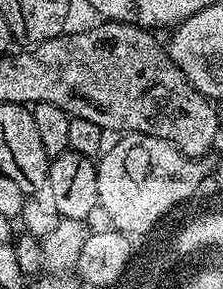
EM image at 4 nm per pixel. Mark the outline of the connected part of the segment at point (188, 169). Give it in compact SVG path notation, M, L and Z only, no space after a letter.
M128 132L126 134L120 135L118 137L119 140L116 142L115 145L108 147L106 151L102 153L98 157L97 160L97 194L99 195L99 208L101 209L101 212L104 212L105 215L107 215L107 220L112 229L116 232L126 232L128 234L138 234L141 232L149 232L152 231L160 223L159 220L162 218L163 215L166 214L167 211L170 210L170 208L175 208L178 206L179 203L182 202L182 200L187 200L190 198L191 195L194 194L195 191L199 188L199 183L202 182L203 176L201 173L199 173L199 168L194 159L190 156L186 156L185 154L181 154L181 150L177 150L177 146L173 146L169 142L165 142L161 138L153 138L149 134L141 134L140 132Z

